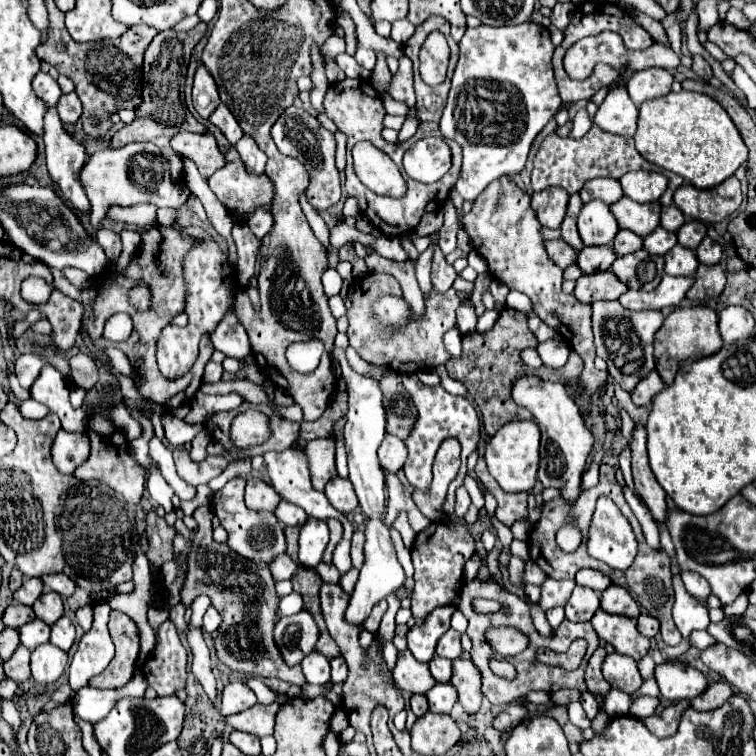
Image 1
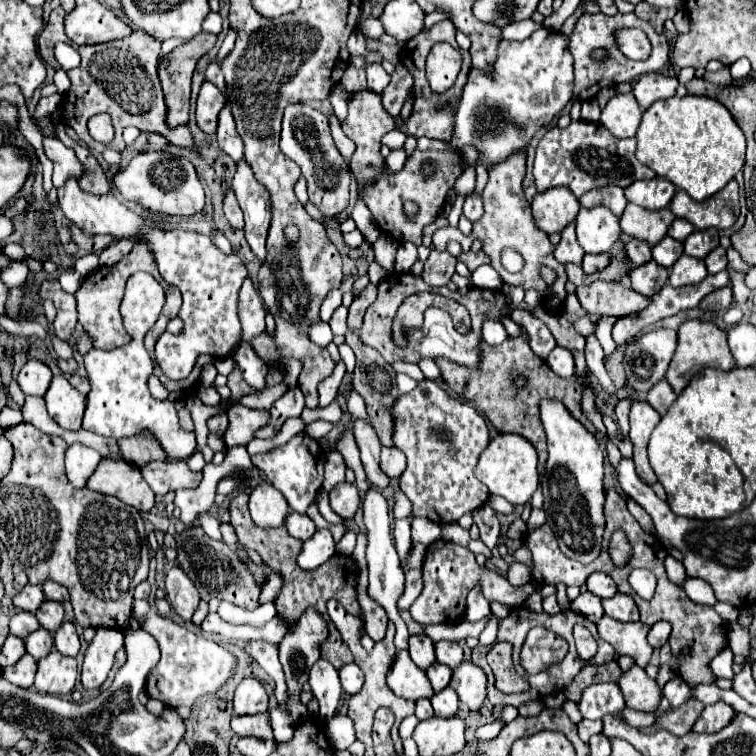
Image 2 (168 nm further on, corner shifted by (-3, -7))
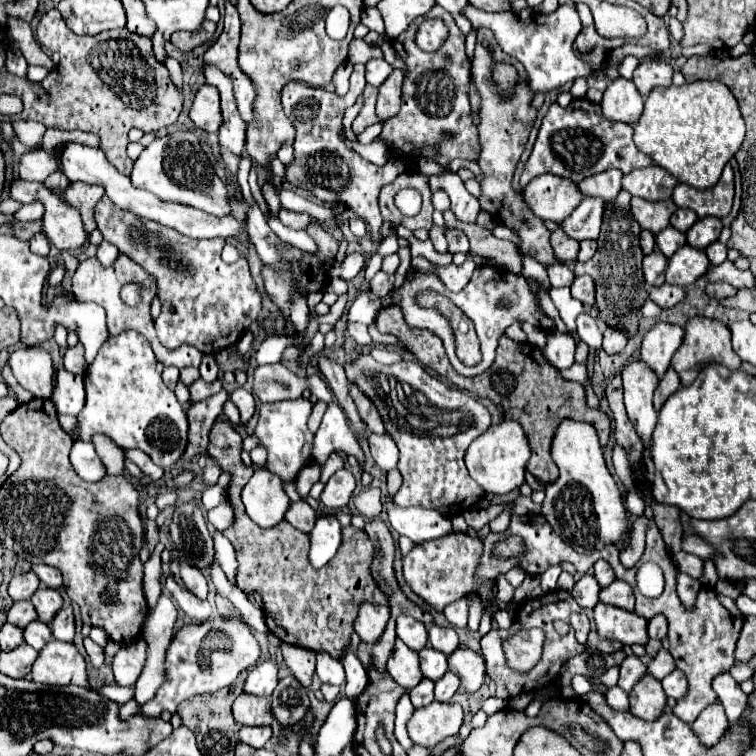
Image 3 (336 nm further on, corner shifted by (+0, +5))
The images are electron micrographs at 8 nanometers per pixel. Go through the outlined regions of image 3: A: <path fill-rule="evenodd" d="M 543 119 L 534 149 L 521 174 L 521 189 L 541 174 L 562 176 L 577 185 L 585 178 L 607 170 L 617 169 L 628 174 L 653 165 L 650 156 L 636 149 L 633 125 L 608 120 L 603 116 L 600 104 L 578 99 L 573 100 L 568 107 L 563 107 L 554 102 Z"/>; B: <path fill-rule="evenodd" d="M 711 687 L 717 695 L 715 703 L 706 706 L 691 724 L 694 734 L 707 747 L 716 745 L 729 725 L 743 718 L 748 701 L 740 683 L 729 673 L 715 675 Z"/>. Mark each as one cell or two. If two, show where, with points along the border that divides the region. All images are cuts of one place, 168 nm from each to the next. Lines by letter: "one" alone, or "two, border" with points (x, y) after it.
A: one
B: two, border (716, 699), (720, 702), (725, 712), (728, 725)

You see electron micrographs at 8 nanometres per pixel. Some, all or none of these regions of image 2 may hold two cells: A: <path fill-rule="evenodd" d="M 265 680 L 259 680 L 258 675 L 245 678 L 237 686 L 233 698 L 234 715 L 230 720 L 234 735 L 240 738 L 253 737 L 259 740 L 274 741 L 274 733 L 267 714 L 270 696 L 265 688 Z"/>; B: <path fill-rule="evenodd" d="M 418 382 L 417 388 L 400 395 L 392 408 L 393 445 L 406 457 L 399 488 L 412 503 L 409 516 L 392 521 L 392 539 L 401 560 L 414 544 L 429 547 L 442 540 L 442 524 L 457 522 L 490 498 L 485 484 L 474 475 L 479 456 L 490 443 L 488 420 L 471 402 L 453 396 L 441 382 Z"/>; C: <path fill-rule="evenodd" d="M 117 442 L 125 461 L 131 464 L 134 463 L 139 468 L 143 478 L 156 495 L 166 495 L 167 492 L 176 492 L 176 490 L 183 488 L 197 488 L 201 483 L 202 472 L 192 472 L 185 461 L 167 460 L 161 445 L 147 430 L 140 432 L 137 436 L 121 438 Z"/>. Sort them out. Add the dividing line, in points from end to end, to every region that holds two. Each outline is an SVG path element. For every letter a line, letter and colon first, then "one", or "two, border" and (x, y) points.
A: two, border (266, 713), (250, 713), (234, 714)
B: two, border (440, 525), (426, 516), (416, 516), (409, 524), (409, 537), (412, 544)
C: two, border (167, 460), (152, 460), (139, 468)

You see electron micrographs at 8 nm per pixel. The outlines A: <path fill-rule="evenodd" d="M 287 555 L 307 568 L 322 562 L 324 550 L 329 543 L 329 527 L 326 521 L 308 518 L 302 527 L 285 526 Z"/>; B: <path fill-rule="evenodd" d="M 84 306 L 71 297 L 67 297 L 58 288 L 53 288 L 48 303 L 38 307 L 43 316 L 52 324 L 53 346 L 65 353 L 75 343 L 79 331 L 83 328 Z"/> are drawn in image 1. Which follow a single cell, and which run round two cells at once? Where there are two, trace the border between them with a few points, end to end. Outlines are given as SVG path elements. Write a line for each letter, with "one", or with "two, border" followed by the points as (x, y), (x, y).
A: two, border (299, 528), (298, 544), (297, 560)
B: one

